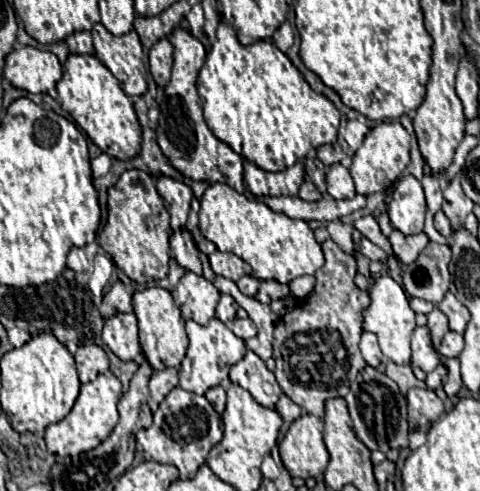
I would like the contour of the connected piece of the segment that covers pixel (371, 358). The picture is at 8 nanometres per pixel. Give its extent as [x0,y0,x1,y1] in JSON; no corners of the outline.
[360,331,384,367]

